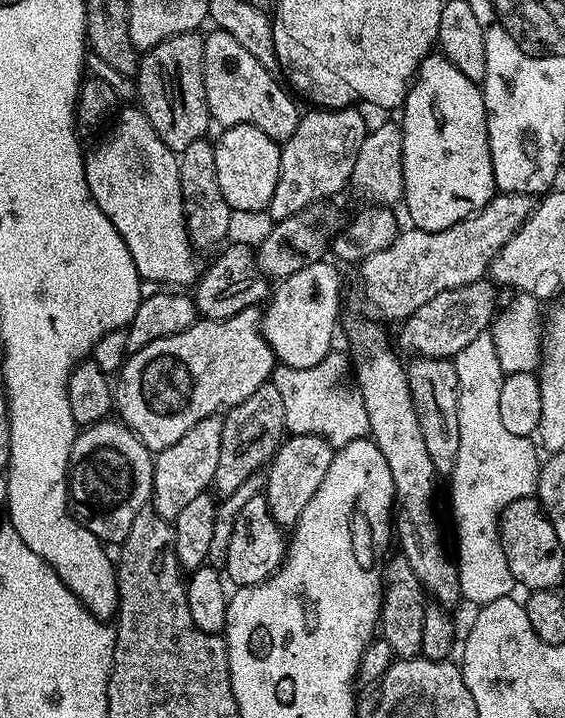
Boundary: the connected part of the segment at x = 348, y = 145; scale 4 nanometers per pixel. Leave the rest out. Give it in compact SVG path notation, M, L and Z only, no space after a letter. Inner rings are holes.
M317 107L313 111L301 115L294 134L283 141L280 149L278 186L274 186L274 198L270 198L266 209L273 221L296 216L305 208L319 205L320 199L328 200L344 187L347 189L352 179L354 158L358 158L358 150L369 133L359 107Z

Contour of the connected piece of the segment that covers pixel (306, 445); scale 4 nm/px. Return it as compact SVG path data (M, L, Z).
M292 434L272 455L266 468L262 495L266 498L268 509L281 528L291 529L298 522L302 510L306 510L306 502L314 498L314 490L322 486L322 478L326 478L326 470L330 470L333 451L329 440L323 440L321 436Z

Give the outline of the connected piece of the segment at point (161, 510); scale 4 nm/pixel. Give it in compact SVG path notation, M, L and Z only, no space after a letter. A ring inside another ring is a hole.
M219 415L207 416L198 421L174 446L155 453L152 461L152 499L150 507L164 520L175 522L185 506L198 494L213 487L218 470L218 454L222 454L223 419Z

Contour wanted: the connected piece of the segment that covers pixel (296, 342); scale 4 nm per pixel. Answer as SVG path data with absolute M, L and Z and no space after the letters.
M323 260L283 277L261 317L261 332L277 361L292 369L312 369L333 351L342 280L333 261Z

